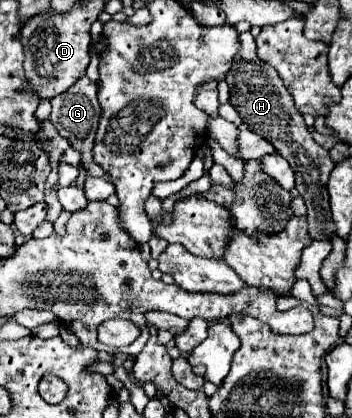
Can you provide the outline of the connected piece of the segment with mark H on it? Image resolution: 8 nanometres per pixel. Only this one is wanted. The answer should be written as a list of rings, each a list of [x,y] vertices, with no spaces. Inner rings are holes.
[[[250,31],[240,33],[240,55],[236,55],[228,75],[226,83],[230,85],[230,103],[238,111],[244,127],[254,131],[256,135],[264,137],[268,143],[274,145],[274,149],[290,163],[290,167],[296,173],[296,189],[304,197],[306,203],[306,217],[308,217],[308,233],[312,239],[330,239],[330,235],[336,231],[330,215],[330,203],[328,203],[328,175],[334,167],[334,161],[328,157],[328,151],[322,149],[310,135],[302,115],[296,111],[292,103],[292,95],[284,87],[282,79],[278,77],[276,69],[262,63],[256,55],[256,43]]]

